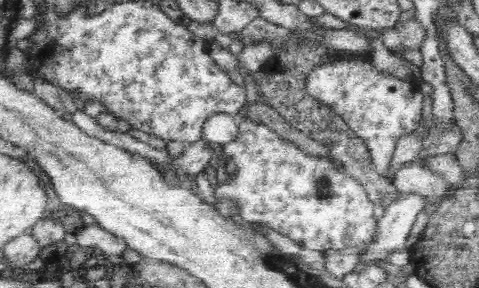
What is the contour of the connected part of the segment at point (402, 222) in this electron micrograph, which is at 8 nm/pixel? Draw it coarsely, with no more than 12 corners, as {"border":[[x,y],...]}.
{"border":[[400,195],[385,209],[359,261],[376,265],[405,248],[419,195]]}

